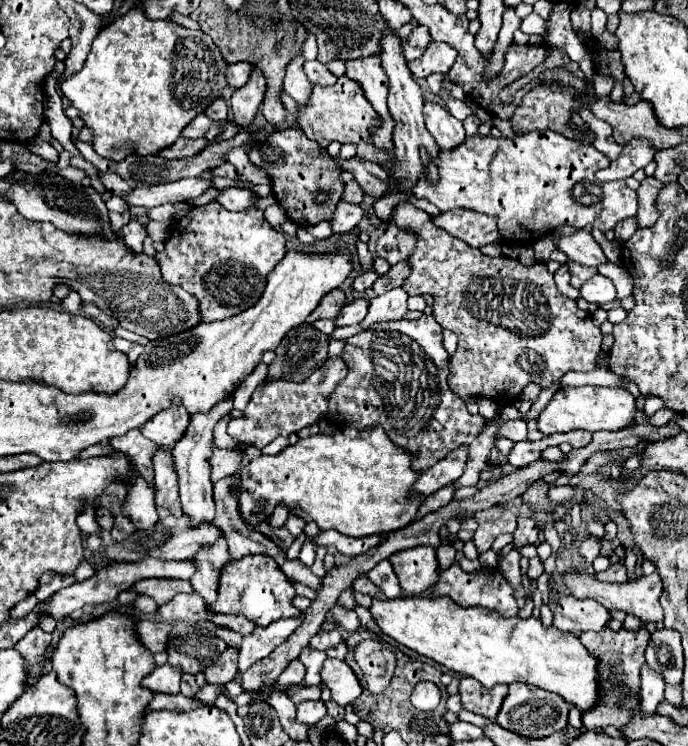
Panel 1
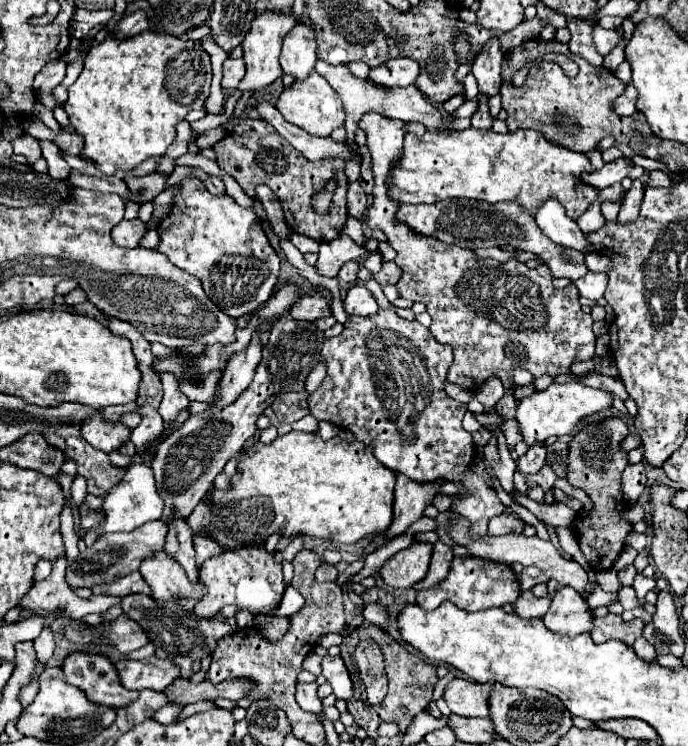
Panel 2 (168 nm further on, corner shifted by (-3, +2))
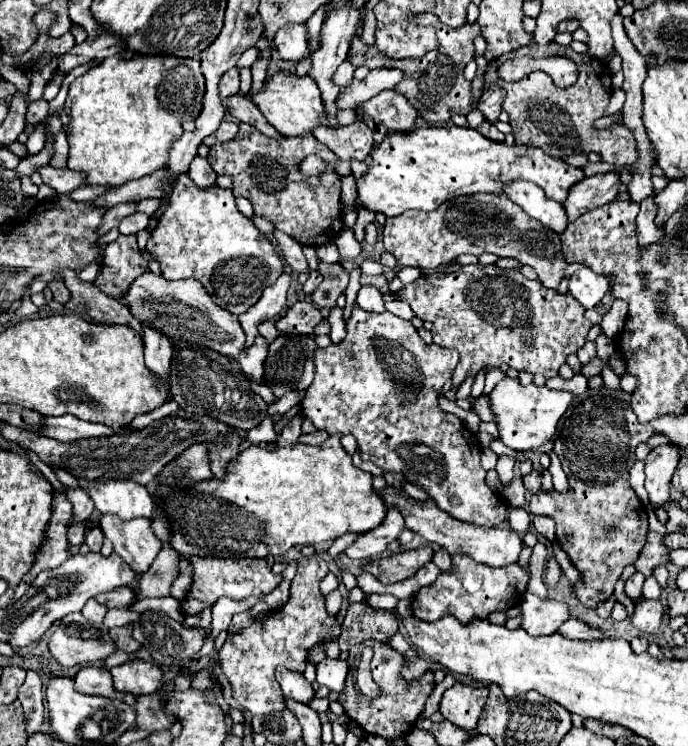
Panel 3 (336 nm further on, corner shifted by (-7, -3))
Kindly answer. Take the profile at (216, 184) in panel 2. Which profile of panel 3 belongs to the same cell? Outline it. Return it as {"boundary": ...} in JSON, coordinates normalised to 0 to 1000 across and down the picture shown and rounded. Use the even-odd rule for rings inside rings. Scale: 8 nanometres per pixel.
{"boundary":[[[285,208],[285,210],[279,213],[273,235],[276,235],[276,240],[279,240],[285,248],[291,248],[291,251],[305,251],[305,248],[314,245],[314,232],[311,232],[311,227],[305,224],[302,213],[299,213],[299,210],[291,210],[291,208]]]}

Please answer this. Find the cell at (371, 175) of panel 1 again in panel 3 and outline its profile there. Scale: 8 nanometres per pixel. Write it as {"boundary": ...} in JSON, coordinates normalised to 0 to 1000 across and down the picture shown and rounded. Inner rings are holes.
{"boundary":[[[337,127],[328,138],[328,146],[331,151],[343,160],[343,162],[352,162],[352,165],[363,165],[369,168],[375,176],[381,176],[384,181],[390,184],[410,184],[404,176],[395,176],[395,170],[390,170],[390,165],[384,165],[384,157],[378,154],[378,149],[372,149],[372,141],[363,138],[358,130],[352,127]]]}

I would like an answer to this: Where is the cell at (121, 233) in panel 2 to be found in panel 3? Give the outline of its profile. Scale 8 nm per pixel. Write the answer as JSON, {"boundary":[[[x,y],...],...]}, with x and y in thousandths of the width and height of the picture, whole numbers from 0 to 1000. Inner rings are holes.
{"boundary":[[[174,315],[169,323],[151,331],[148,358],[137,374],[137,382],[148,393],[180,406],[186,385],[209,363],[215,363],[215,350],[206,345],[198,328],[198,315]]]}

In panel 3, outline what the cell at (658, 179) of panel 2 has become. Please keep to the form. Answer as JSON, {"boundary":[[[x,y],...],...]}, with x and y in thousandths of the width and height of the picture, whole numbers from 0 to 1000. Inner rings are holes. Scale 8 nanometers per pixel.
{"boundary":[[[942,264],[930,275],[930,286],[924,291],[924,318],[927,318],[930,331],[945,331],[965,320],[965,310],[951,304],[951,288],[953,288],[951,264]]]}

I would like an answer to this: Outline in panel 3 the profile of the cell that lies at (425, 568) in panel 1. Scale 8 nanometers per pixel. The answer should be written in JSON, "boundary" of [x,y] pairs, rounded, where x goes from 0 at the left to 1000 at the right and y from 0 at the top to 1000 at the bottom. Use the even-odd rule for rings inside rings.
{"boundary":[[[616,731],[616,733],[576,741],[567,747],[544,749],[535,757],[529,757],[526,763],[541,768],[544,773],[549,773],[549,779],[555,784],[567,784],[567,782],[578,782],[584,776],[599,773],[613,757],[619,757],[628,749],[628,741],[631,741],[628,733]]]}

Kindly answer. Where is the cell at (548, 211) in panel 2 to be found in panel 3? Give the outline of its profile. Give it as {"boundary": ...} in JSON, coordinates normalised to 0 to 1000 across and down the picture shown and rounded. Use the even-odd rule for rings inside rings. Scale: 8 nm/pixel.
{"boundary":[[[759,240],[741,243],[733,248],[733,261],[741,269],[747,269],[750,275],[756,275],[770,291],[779,291],[785,299],[791,299],[794,304],[799,304],[808,312],[817,312],[820,304],[826,302],[820,277],[814,272],[797,267],[779,245],[759,243]]]}

